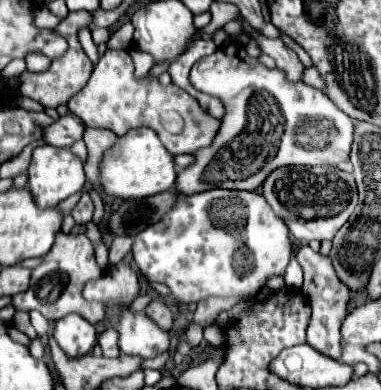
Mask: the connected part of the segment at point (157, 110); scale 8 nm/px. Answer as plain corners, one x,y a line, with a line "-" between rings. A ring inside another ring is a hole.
106,50
106,54
94,66
86,86
68,100
68,108
72,114
84,120
86,126
108,128
118,136
124,136
132,128
148,126
158,132
162,144
174,156
194,154
200,148
208,148
222,124
176,84
162,86
158,78
136,78
132,58
126,50

